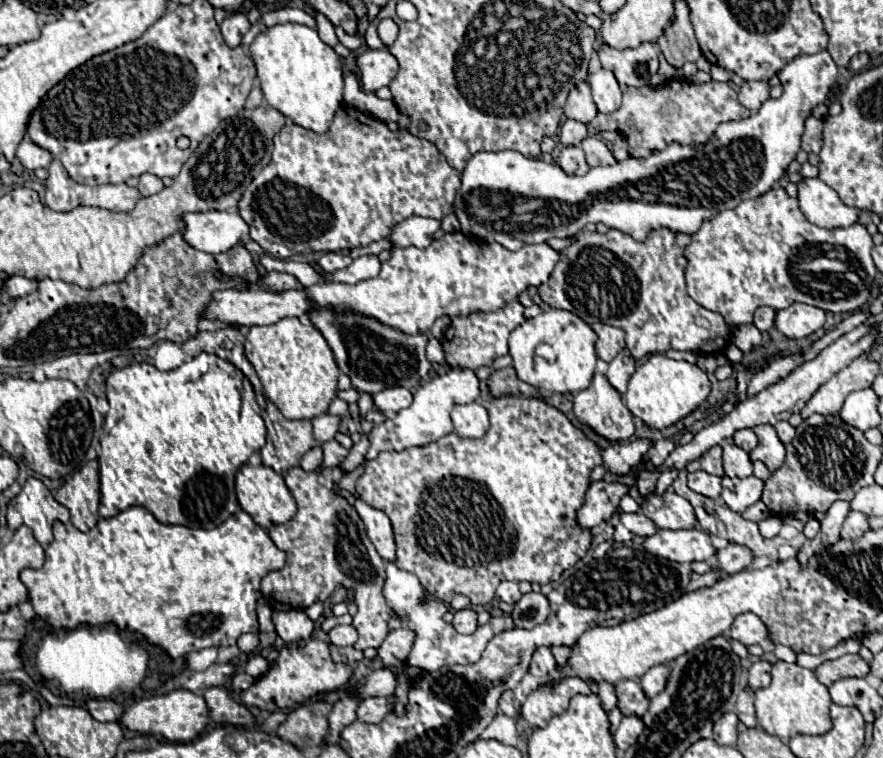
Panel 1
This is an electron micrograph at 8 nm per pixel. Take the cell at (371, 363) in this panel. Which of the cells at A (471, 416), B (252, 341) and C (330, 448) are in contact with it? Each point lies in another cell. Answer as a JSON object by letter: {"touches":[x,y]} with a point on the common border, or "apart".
{"A":"apart","B":{"touches":[327,345]},"C":"apart"}

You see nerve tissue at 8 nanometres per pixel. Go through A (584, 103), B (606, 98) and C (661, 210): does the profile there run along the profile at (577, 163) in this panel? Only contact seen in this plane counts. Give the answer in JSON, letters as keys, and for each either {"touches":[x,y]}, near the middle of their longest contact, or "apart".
{"A":"apart","B":"apart","C":{"touches":[566,173]}}

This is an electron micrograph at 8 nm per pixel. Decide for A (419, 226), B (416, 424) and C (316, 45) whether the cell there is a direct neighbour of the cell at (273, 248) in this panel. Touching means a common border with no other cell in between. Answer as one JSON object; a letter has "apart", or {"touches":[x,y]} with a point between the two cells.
{"A":{"touches":[411,216]},"B":"apart","C":{"touches":[311,129]}}

